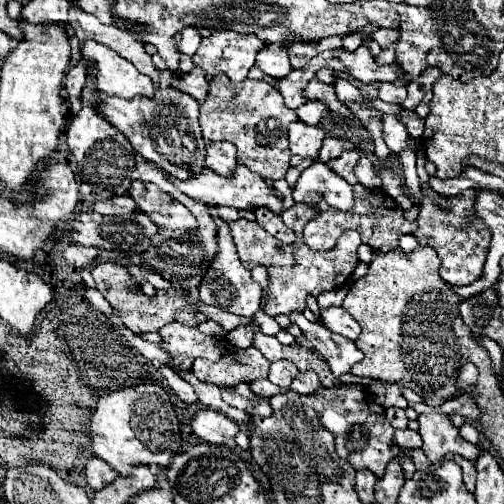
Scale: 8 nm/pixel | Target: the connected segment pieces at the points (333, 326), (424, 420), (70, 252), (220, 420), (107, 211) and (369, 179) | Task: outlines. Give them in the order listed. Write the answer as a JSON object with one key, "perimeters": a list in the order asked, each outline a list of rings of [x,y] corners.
{"perimeters":[[[[329,307],[329,309],[321,309],[321,323],[339,335],[345,335],[349,339],[357,339],[361,333],[359,323],[355,323],[355,319],[351,319],[351,315],[347,311],[343,311],[341,307]]],[[[419,415],[419,425],[419,435],[423,437],[421,449],[431,463],[439,463],[447,453],[463,455],[467,461],[475,461],[481,455],[479,445],[461,439],[447,415]]],[[[69,245],[65,249],[65,259],[75,267],[75,269],[87,269],[93,265],[97,259],[99,249],[97,247],[83,247],[83,245]]],[[[201,409],[193,415],[191,419],[193,433],[211,443],[211,445],[223,445],[225,441],[233,439],[239,431],[239,425],[231,419],[227,419],[223,413],[211,411],[211,409]]],[[[115,195],[107,201],[97,201],[93,207],[95,207],[95,211],[99,211],[103,215],[123,215],[123,213],[139,211],[135,201],[129,195],[119,195],[119,197]]],[[[360,160],[354,168],[355,175],[365,187],[379,187],[379,177],[375,175],[376,165],[371,160]]]]}

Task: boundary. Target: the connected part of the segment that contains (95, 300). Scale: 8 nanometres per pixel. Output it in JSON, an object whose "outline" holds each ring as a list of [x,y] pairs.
{"outline":[[[87,289],[87,291],[85,291],[85,299],[87,299],[97,311],[101,311],[101,313],[105,313],[105,315],[111,315],[111,313],[115,315],[115,313],[117,313],[117,311],[109,305],[109,301],[107,301],[97,289]]]}

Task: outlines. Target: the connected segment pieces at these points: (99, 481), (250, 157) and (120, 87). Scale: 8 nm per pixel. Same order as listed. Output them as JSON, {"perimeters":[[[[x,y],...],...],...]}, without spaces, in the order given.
{"perimeters":[[[[91,457],[91,459],[87,459],[87,463],[85,463],[85,477],[87,477],[87,483],[89,483],[89,487],[91,489],[103,489],[105,485],[109,485],[109,483],[113,483],[115,481],[115,471],[111,471],[111,467],[107,467],[101,459],[95,459],[95,457]]],[[[217,75],[209,83],[209,97],[201,105],[199,115],[203,139],[231,141],[237,147],[237,163],[249,167],[269,181],[283,179],[289,169],[291,151],[287,141],[287,127],[291,121],[297,121],[297,113],[285,107],[279,91],[267,81],[243,79],[235,83],[225,75]]],[[[91,39],[81,41],[81,59],[87,69],[95,69],[97,89],[105,95],[119,95],[123,99],[133,99],[135,95],[153,95],[155,85],[147,75],[139,73],[123,57],[115,55],[105,45],[99,45]]]]}

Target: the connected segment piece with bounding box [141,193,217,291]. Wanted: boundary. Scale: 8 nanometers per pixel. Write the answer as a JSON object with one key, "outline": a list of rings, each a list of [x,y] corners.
{"outline":[[[179,193],[177,199],[193,213],[193,217],[197,219],[197,229],[195,231],[165,231],[159,229],[153,237],[151,237],[151,245],[147,247],[147,251],[141,255],[143,263],[147,263],[151,269],[155,269],[155,273],[159,273],[163,279],[167,279],[171,285],[181,287],[181,289],[189,289],[189,291],[197,291],[199,287],[199,277],[205,273],[205,269],[211,267],[215,255],[217,255],[217,227],[215,221],[209,215],[209,209],[205,203],[193,201],[191,197]]]}

